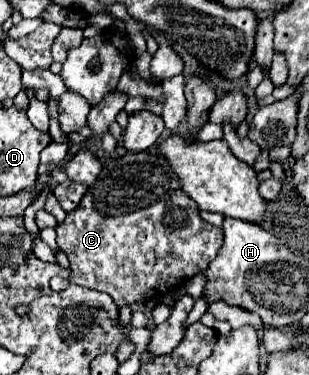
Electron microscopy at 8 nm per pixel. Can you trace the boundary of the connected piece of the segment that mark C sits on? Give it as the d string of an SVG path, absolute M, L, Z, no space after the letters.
M147 150L147 152L139 152L139 154L127 152L125 156L121 156L121 158L117 158L117 160L115 160L115 158L103 160L103 170L101 170L99 178L95 180L95 184L87 188L85 196L83 196L81 202L79 202L79 208L75 208L73 212L69 212L67 218L65 218L55 230L57 230L57 246L59 246L61 252L67 254L67 258L69 258L69 262L71 262L71 278L69 278L69 280L71 280L73 284L83 286L83 288L93 288L93 290L107 292L119 308L121 308L121 306L127 306L127 304L135 304L135 302L153 300L153 296L163 298L163 296L167 296L167 294L173 294L173 292L175 292L179 286L183 286L189 278L193 278L193 276L199 274L199 272L205 272L207 264L217 256L217 252L219 252L219 248L221 248L221 244L223 244L223 240L221 240L221 238L223 238L221 228L217 228L217 226L213 226L213 224L209 224L209 222L205 222L205 220L199 218L199 208L197 208L197 204L195 204L193 200L189 200L189 196L187 196L185 192L181 192L179 178L177 178L177 174L173 172L171 164L169 164L163 156L159 156L159 154L155 154L155 152L149 152L149 150Z

